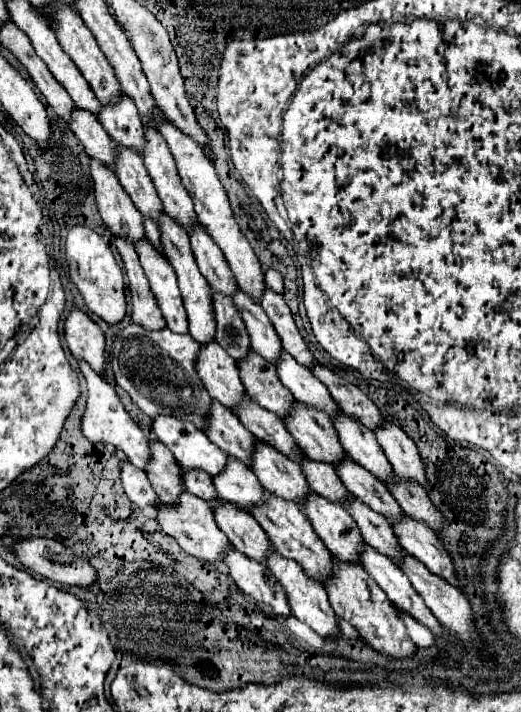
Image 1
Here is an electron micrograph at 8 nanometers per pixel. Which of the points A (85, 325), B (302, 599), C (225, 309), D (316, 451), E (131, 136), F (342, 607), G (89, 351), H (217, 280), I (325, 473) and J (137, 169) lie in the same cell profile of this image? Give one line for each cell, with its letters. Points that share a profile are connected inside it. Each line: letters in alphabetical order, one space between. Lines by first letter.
A G
B
C
D
E
F
H
I
J

